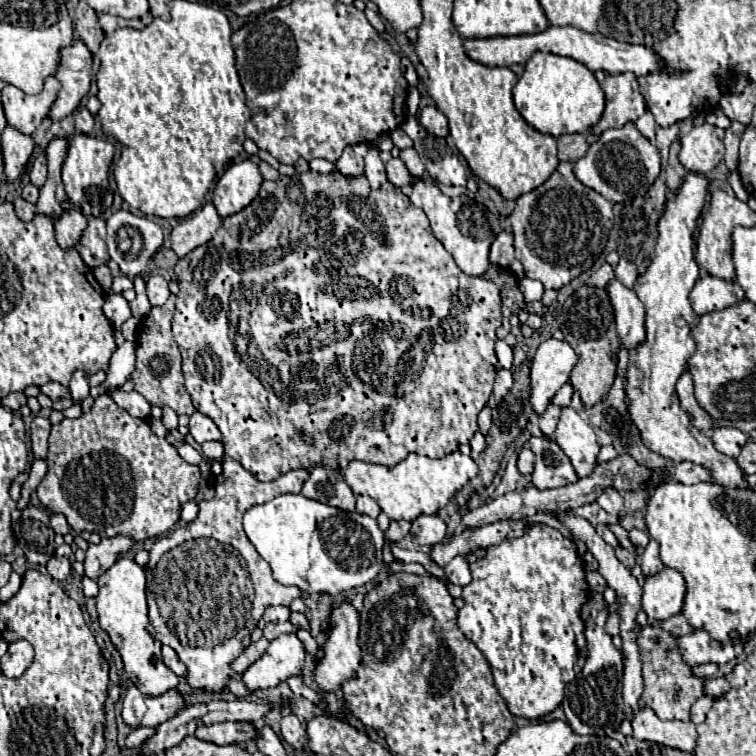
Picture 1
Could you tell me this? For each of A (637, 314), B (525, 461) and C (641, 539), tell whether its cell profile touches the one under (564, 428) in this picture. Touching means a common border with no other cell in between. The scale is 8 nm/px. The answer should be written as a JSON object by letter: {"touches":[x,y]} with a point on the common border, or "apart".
{"A":"apart","B":"apart","C":"apart"}

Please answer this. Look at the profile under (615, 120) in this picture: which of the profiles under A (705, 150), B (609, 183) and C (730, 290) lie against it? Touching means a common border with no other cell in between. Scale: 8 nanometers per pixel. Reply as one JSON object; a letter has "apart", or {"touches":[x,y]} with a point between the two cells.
{"A":"apart","B":{"touches":[616,127]},"C":"apart"}

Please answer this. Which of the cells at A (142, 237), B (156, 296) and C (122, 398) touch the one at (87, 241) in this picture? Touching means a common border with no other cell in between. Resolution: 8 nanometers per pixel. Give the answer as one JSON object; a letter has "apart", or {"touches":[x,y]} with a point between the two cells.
{"A":{"touches":[105,240]},"B":"apart","C":"apart"}

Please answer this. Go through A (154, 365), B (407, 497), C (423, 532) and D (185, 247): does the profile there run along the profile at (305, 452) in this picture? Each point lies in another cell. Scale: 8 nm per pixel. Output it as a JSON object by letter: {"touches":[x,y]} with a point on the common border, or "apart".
{"A":{"touches":[180,356]},"B":{"touches":[399,461]},"C":"apart","D":{"touches":[209,241]}}

